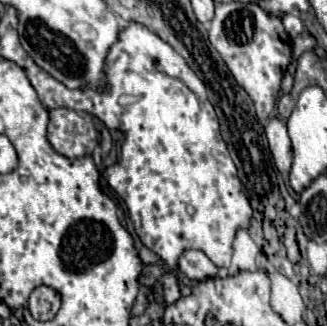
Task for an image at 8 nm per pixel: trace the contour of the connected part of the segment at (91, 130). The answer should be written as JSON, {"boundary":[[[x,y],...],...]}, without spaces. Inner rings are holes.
{"boundary":[[[68,108],[50,110],[48,140],[54,150],[68,158],[82,158],[92,154],[98,144],[98,132],[90,118]]]}

